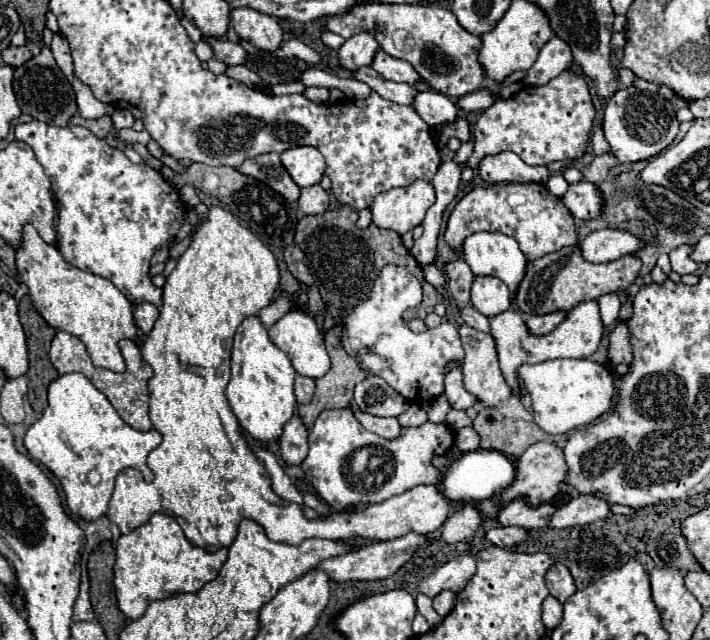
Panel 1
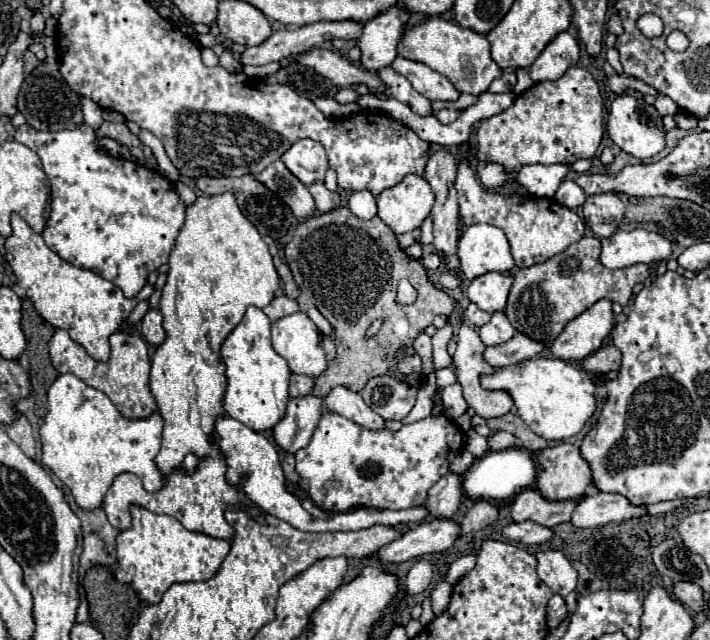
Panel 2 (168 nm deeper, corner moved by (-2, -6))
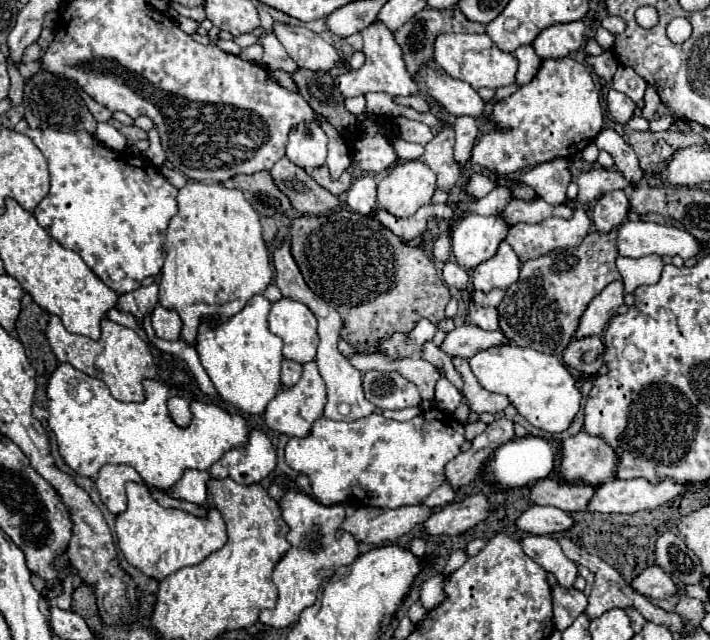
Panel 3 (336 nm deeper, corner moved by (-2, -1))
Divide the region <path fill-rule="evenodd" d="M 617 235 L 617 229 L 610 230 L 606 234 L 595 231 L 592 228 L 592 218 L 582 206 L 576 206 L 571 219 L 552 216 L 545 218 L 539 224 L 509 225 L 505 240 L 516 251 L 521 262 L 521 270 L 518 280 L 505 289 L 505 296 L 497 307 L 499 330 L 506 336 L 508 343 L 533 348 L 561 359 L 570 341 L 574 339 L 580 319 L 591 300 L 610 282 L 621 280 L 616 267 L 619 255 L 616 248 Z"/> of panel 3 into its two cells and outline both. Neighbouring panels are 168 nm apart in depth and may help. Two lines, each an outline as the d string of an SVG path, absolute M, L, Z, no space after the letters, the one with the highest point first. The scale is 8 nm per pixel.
M576 206L573 218L564 219L562 217L552 216L545 218L539 224L519 223L509 225L506 239L518 256L521 263L526 260L538 258L552 250L562 250L574 248L580 245L588 233L593 230L592 218L587 214L586 208Z
M593 229L583 242L574 248L552 250L543 256L521 263L518 280L505 289L505 296L497 307L499 330L503 336L506 336L508 343L533 348L538 352L552 354L561 359L570 341L574 339L580 319L591 300L600 294L610 282L621 280L616 267L619 255L616 248L617 235L617 229L610 230L606 234L600 234Z

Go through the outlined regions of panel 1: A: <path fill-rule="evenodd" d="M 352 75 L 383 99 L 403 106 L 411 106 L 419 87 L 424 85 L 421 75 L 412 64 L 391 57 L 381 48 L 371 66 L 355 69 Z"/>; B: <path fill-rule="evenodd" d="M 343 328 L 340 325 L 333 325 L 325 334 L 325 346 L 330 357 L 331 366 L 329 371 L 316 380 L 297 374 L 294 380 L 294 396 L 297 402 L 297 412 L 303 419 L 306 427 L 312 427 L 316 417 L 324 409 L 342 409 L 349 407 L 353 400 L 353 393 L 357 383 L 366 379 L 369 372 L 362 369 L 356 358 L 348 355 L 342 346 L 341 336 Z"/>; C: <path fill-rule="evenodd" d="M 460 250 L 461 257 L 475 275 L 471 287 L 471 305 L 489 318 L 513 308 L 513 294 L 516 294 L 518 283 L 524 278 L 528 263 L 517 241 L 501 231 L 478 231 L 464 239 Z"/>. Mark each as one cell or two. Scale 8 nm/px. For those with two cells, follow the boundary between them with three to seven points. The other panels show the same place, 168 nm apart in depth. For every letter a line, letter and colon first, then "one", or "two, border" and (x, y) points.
A: two, border (370, 66), (385, 78), (407, 82), (418, 87)
B: two, border (315, 380), (315, 388), (309, 401), (297, 404)
C: two, border (475, 276), (492, 274), (499, 278), (512, 294)

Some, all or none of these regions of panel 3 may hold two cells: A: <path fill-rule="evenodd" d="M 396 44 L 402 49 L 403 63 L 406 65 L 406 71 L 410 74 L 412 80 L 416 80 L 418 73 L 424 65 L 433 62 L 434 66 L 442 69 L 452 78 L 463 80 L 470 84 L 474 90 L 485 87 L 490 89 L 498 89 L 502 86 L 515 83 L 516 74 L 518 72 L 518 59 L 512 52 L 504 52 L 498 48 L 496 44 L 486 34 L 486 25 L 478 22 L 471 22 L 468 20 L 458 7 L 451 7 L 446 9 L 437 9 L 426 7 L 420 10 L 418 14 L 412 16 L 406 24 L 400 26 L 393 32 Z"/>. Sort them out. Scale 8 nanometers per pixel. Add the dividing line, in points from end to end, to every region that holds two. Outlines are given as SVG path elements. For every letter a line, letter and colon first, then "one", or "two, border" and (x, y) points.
A: two, border (485, 33), (441, 33), (434, 40), (432, 61)

